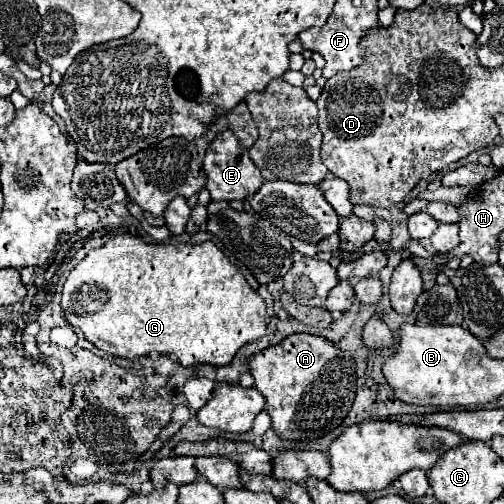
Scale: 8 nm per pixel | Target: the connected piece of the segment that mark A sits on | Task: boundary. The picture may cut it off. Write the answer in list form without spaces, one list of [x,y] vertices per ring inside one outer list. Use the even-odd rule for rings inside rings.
[[[292,334],[280,344],[254,354],[250,358],[250,374],[256,380],[254,388],[266,398],[272,430],[284,440],[314,440],[320,438],[320,434],[328,434],[328,430],[340,426],[344,414],[348,414],[348,406],[352,406],[352,394],[356,394],[354,358],[348,352],[336,348],[330,340],[312,334]]]

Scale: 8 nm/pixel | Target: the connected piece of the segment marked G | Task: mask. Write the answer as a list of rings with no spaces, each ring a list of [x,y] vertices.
[[[118,234],[114,238],[110,238],[102,248],[94,248],[86,254],[86,258],[70,272],[64,290],[62,290],[62,308],[66,314],[66,320],[76,328],[82,330],[86,340],[90,340],[96,348],[120,356],[120,358],[138,358],[138,356],[146,356],[150,352],[158,352],[158,354],[170,354],[176,356],[176,360],[182,366],[192,366],[192,364],[216,364],[216,366],[224,366],[230,364],[234,354],[248,342],[256,342],[264,336],[266,332],[266,304],[264,300],[248,286],[246,278],[238,272],[238,268],[224,256],[222,250],[216,248],[214,242],[204,242],[204,244],[146,244],[140,236],[132,236],[132,234]]]

